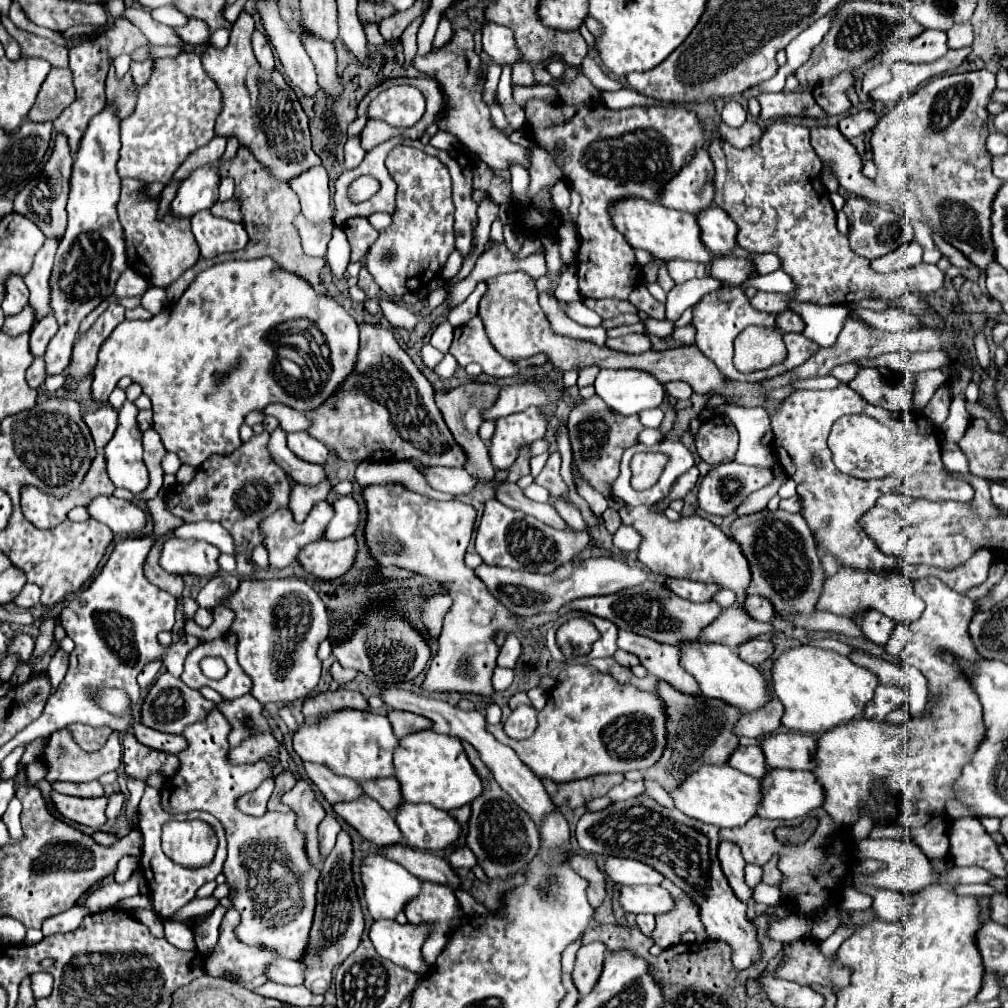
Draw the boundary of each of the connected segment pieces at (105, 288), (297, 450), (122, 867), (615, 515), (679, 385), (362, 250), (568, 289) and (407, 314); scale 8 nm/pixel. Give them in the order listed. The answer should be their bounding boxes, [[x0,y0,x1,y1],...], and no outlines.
[[45,103,127,375],[287,431,329,465],[115,857,137,883],[602,508,622,535],[663,381,693,399],[343,217,379,259],[555,271,581,301],[380,298,428,331]]

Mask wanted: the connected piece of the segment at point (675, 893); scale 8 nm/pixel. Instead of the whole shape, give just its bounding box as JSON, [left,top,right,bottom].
[653,879,705,949]

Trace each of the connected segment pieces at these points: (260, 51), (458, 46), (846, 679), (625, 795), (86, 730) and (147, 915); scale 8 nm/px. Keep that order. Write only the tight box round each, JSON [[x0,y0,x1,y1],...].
[[253,31,275,71],[413,29,529,171],[771,645,879,733],[607,781,645,801],[69,723,113,751],[134,909,165,937]]

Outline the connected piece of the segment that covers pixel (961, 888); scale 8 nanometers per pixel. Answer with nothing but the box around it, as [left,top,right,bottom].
[955,885,993,895]

